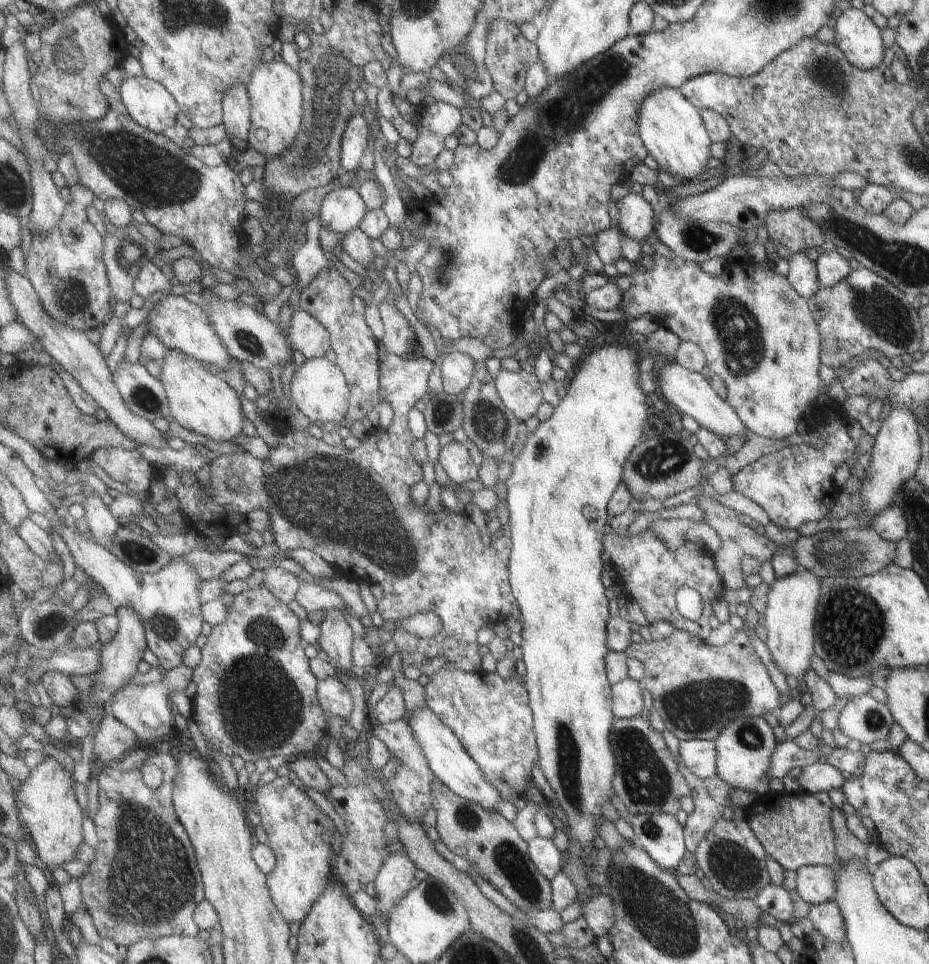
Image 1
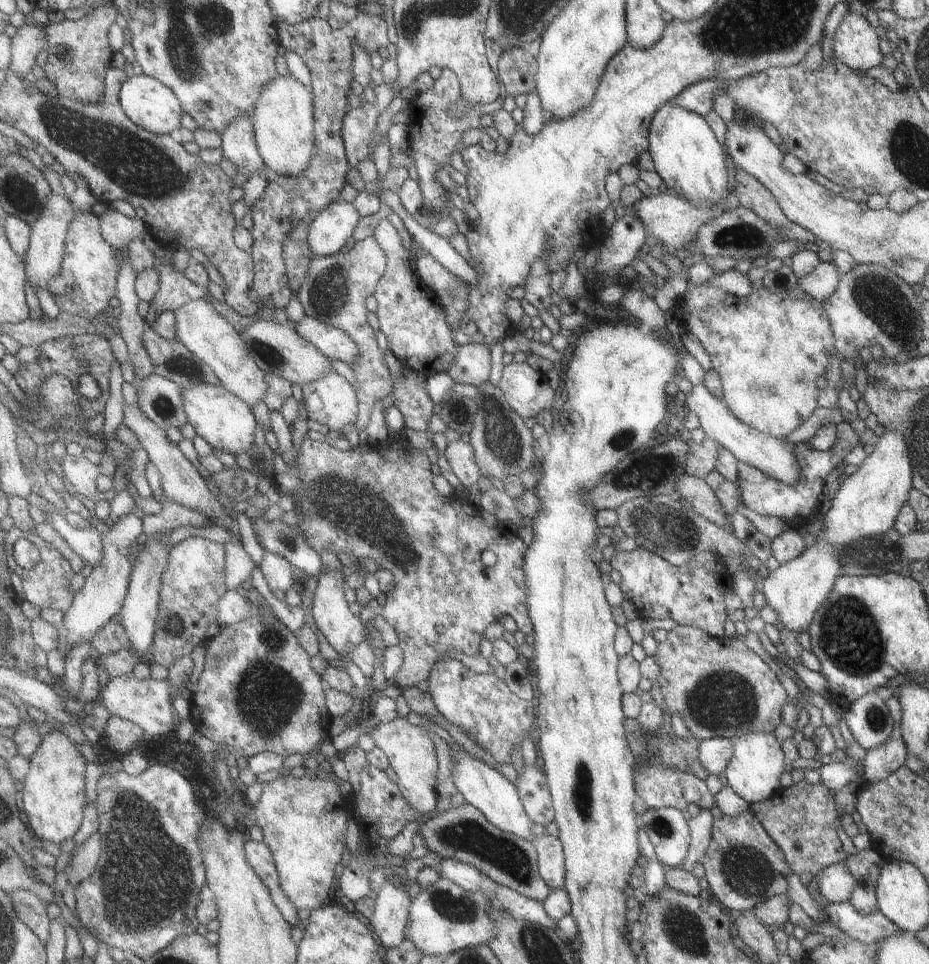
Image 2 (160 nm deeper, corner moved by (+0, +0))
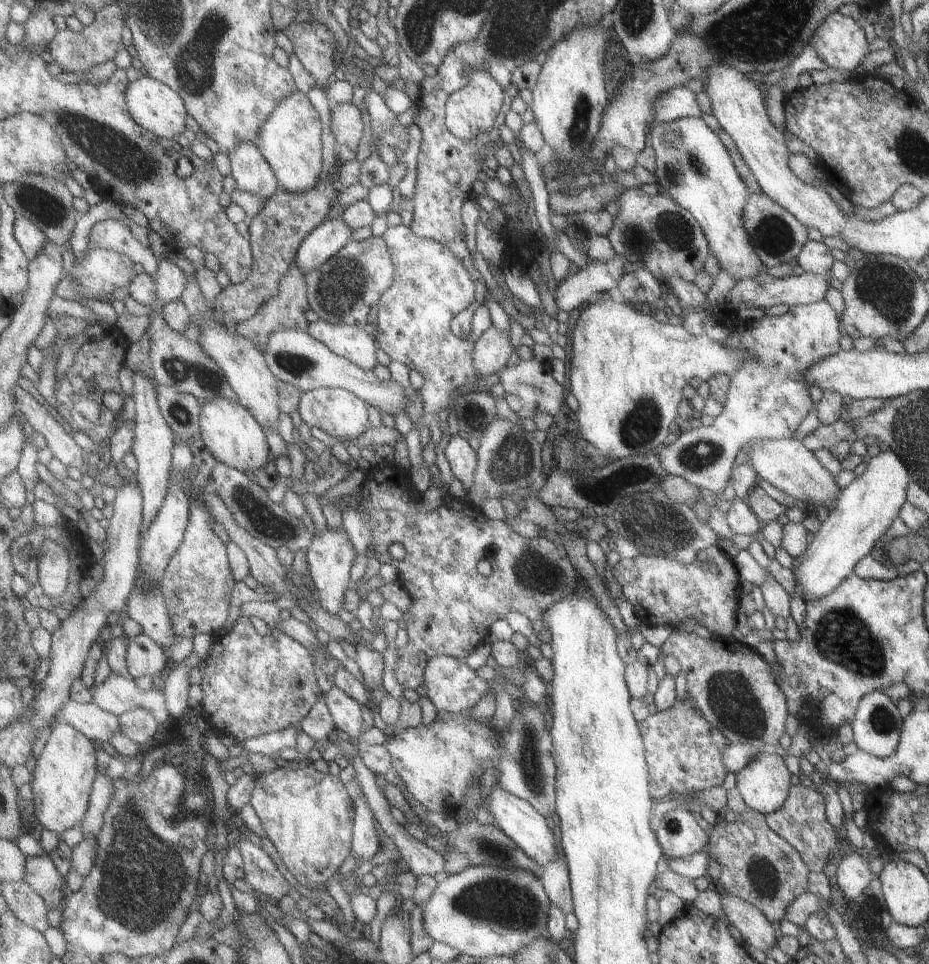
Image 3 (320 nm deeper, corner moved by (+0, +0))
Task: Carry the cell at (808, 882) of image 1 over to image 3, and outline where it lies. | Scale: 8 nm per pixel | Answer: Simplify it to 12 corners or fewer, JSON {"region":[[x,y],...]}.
{"region":[[847,853],[835,868],[835,884],[848,902],[875,875],[869,858]]}

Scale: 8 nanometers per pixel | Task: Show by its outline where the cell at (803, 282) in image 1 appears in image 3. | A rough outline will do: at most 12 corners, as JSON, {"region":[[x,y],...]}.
{"region":[[806,241],[795,256],[804,273],[828,276],[836,265],[823,242]]}

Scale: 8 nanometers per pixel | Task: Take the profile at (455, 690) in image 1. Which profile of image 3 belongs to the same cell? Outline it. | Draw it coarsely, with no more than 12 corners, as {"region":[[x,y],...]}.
{"region":[[433,658],[424,676],[438,713],[471,710],[491,686],[463,659]]}

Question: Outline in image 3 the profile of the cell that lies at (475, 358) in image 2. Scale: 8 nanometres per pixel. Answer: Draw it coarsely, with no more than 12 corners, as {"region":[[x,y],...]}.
{"region":[[491,325],[475,344],[479,378],[508,366],[509,336]]}

